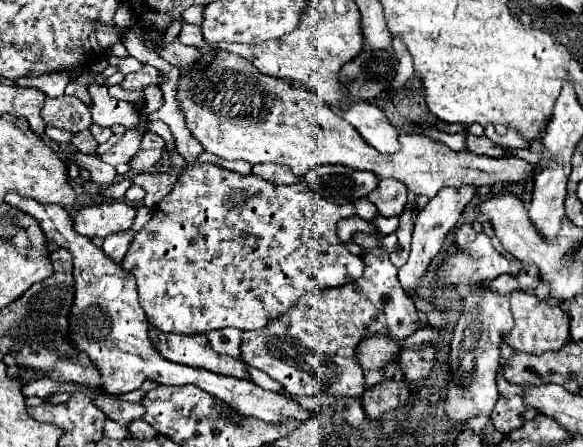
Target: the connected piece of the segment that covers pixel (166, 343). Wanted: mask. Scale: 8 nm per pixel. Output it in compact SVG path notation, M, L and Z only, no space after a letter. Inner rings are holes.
M158 333L158 351L170 361L190 365L190 367L202 367L214 373L222 375L232 375L238 379L248 379L244 363L218 355L210 339L200 333L200 335L176 335L176 333Z

